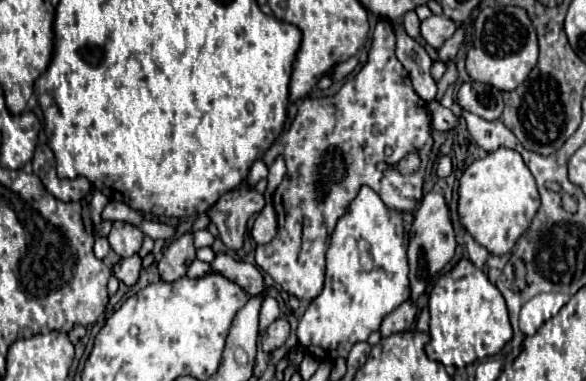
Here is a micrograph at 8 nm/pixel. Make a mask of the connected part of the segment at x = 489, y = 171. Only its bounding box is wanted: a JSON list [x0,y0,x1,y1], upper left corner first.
[459,147,539,255]

